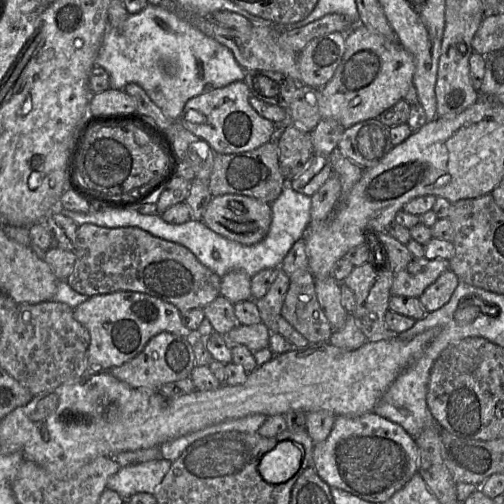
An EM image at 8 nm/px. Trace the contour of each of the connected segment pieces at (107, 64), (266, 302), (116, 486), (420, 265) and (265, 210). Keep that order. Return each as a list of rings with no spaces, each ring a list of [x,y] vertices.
[[[150,4],[139,14],[129,15],[122,28],[109,28],[108,23],[95,66],[109,73],[111,89],[123,90],[130,83],[137,84],[172,120],[180,119],[191,98],[243,81],[246,75],[226,46],[174,13]]]
[[[278,268],[277,276],[267,293],[256,301],[261,322],[270,332],[276,332],[276,323],[279,319],[285,295],[290,284],[290,276]]]
[[[159,458],[119,467],[118,471],[108,478],[106,488],[116,491],[125,500],[138,492],[153,494],[171,463],[170,460]]]
[[[413,258],[405,269],[394,275],[391,295],[420,297],[448,269],[450,260],[447,259]]]
[[[238,194],[215,196],[208,204],[201,220],[208,228],[227,239],[252,245],[261,241],[269,231],[271,204]]]

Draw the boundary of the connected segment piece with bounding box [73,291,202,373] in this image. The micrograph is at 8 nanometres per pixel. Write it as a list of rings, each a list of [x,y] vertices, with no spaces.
[[[117,291],[89,297],[73,309],[73,317],[90,334],[87,349],[86,373],[110,371],[140,353],[147,342],[161,332],[186,337],[193,345],[193,339],[202,336],[197,330],[188,329],[182,322],[182,313],[173,304],[133,291]]]

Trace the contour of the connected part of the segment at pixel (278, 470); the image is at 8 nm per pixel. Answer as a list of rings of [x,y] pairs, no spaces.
[[[282,441],[264,455],[258,472],[270,484],[284,483],[300,470],[302,460],[302,451],[296,444]]]

